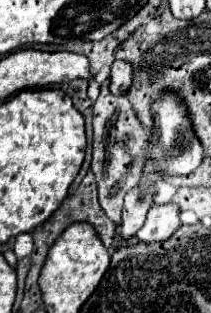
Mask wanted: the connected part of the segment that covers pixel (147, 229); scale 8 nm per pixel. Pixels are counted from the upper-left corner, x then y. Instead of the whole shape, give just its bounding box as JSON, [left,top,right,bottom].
[137,202,181,242]

